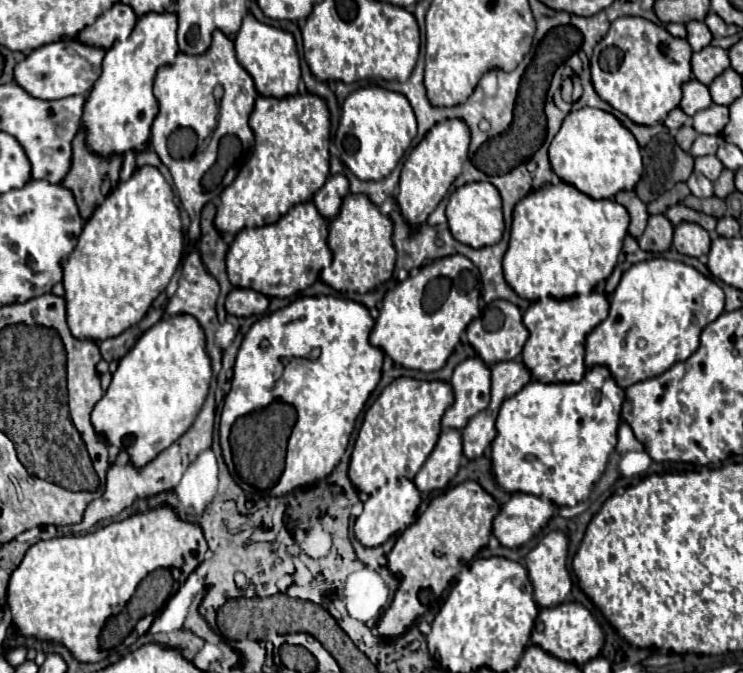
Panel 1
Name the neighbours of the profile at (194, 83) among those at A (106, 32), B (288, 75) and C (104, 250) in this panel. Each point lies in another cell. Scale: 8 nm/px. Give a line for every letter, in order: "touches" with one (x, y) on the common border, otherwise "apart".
A: apart
B: touches (245, 69)
C: touches (185, 239)

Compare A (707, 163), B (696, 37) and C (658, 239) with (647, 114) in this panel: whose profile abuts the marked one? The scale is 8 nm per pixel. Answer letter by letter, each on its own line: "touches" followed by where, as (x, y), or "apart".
A: apart
B: touches (689, 45)
C: apart

